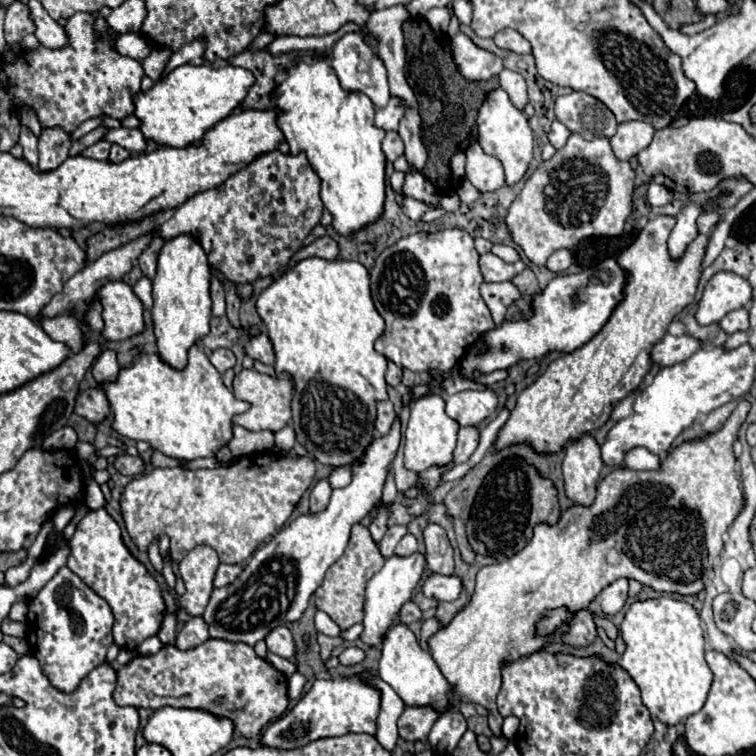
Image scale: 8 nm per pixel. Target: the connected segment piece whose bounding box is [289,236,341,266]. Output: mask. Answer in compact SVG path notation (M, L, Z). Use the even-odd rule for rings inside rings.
M323 236L323 238L317 238L313 244L301 248L301 250L291 258L289 266L295 264L295 260L303 260L303 258L307 258L307 256L323 256L325 260L337 260L339 252L341 252L341 250L339 250L339 244L337 244L333 238Z

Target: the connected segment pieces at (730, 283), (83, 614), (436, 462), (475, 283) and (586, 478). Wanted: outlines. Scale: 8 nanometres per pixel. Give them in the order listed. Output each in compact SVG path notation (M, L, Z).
M733 272L715 274L705 286L699 310L695 314L697 322L701 326L721 322L729 312L749 306L751 292L753 288L745 278Z
M61 568L57 576L51 578L33 600L29 600L27 622L31 654L39 660L49 682L63 692L75 690L83 676L103 664L107 648L113 644L113 614L109 604L67 568Z
M439 394L419 398L411 404L411 418L405 432L405 468L425 472L431 466L447 466L453 460L459 424L445 414L445 402Z
M439 230L439 232L419 232L419 234L413 234L413 236L407 236L407 238L401 238L397 244L393 244L391 248L383 250L379 254L379 258L375 260L375 266L371 270L371 294L373 294L373 302L375 302L375 308L377 312L381 314L381 318L385 320L385 332L381 334L381 338L377 338L375 342L375 350L379 354L383 354L387 360L395 362L397 366L401 368L407 368L407 370L413 370L413 372L429 372L429 370L441 370L441 372L449 372L457 360L463 356L463 352L483 334L487 332L487 328L493 328L493 318L491 318L491 312L487 308L487 304L483 302L481 294L479 294L479 286L483 284L483 274L481 274L481 268L479 268L479 254L475 250L475 242L471 238L469 232L465 230Z
M583 434L565 448L563 478L565 492L571 502L591 504L595 500L595 488L601 472L601 450L591 434Z

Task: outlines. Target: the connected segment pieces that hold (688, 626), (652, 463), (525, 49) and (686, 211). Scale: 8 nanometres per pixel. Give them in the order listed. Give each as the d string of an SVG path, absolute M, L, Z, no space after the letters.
M669 596L637 600L625 612L625 618L621 624L621 636L627 644L621 656L621 668L627 670L629 676L635 680L635 684L639 686L643 704L649 708L651 716L659 718L663 724L677 724L683 718L701 710L713 680L713 672L709 670L703 658L703 646L705 646L703 626L697 610L691 604Z
M631 448L627 454L625 454L625 464L631 468L631 470L655 470L659 468L659 456L649 452L647 448Z
M505 28L505 30L497 32L493 40L495 40L495 44L497 44L499 48L511 50L511 52L515 52L515 54L531 54L531 44L529 44L519 32L515 32L515 30L511 30L511 28Z
M685 204L683 210L677 214L677 224L669 236L669 252L671 256L679 258L685 250L685 246L697 236L697 226L695 220L701 212L701 206L697 204Z

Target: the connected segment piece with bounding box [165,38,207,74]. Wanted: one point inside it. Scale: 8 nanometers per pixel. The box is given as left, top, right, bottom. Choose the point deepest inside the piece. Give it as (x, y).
(192, 53)

